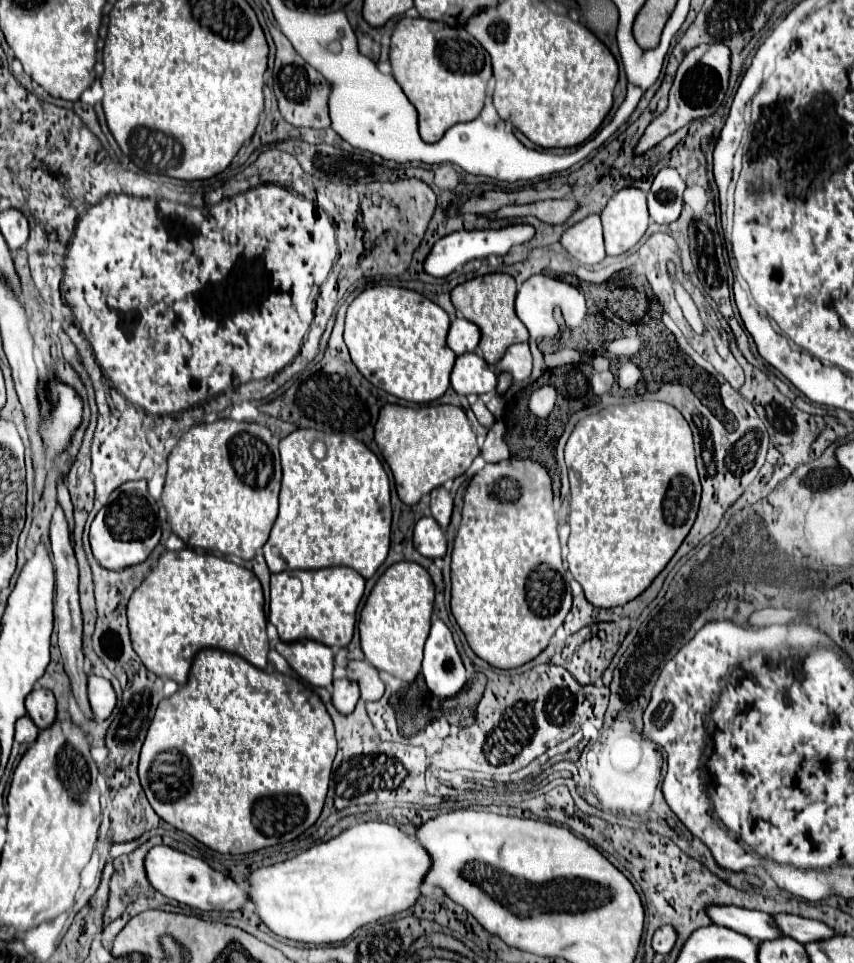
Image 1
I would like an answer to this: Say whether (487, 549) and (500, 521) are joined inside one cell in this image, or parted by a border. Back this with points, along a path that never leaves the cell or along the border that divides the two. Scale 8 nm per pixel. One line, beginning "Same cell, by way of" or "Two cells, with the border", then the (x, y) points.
Same cell, by way of (490, 536)

